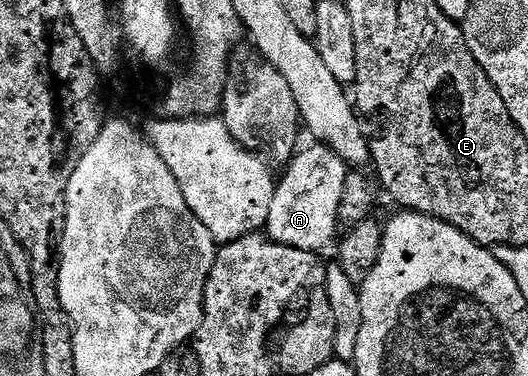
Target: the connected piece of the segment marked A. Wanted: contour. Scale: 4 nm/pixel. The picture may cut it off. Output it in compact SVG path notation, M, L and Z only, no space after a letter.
M319 142L311 145L313 148L297 151L291 164L283 169L284 177L280 176L273 205L270 206L270 214L266 225L268 239L275 240L277 244L294 246L298 250L306 250L317 254L323 253L323 248L328 248L337 239L336 228L340 224L338 218L338 202L342 202L342 186L346 182L350 171L349 165L327 144Z

